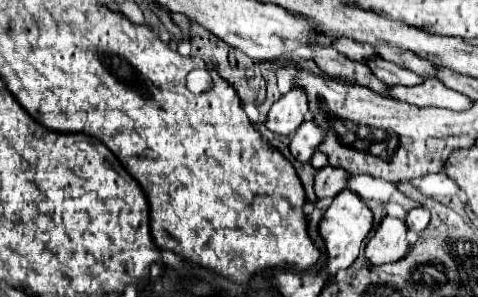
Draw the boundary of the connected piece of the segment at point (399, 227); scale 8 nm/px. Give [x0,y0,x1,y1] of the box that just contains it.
[366,216,410,264]

